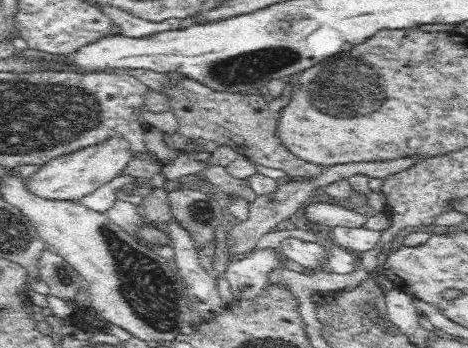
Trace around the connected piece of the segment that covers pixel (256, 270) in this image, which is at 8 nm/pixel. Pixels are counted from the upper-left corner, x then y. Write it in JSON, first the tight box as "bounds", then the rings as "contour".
{"bounds":[222,249,305,299],"contour":[[[259,249],[242,259],[230,261],[222,277],[229,283],[234,299],[255,299],[266,287],[267,272],[277,266],[296,272],[305,270],[292,259],[282,261],[273,249]]]}

